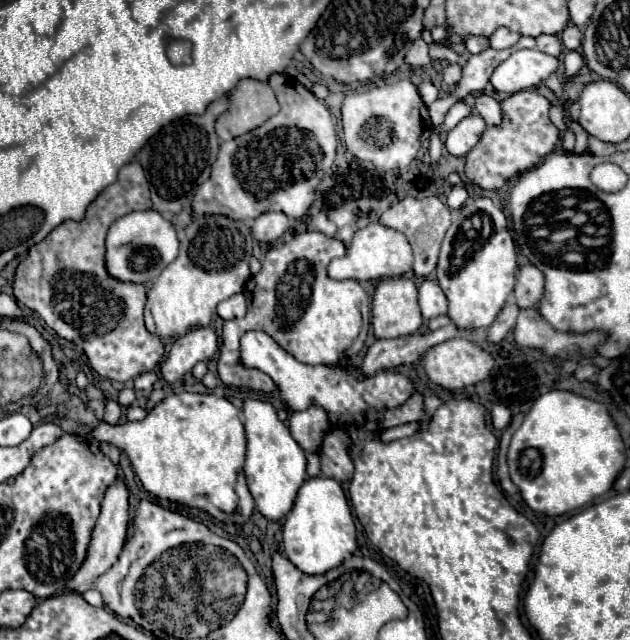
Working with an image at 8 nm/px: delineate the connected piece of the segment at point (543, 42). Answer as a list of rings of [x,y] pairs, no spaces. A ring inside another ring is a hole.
[[[540,35],[536,37],[536,49],[548,53],[548,55],[554,55],[558,57],[562,53],[562,43],[560,43],[560,37],[558,35]]]

